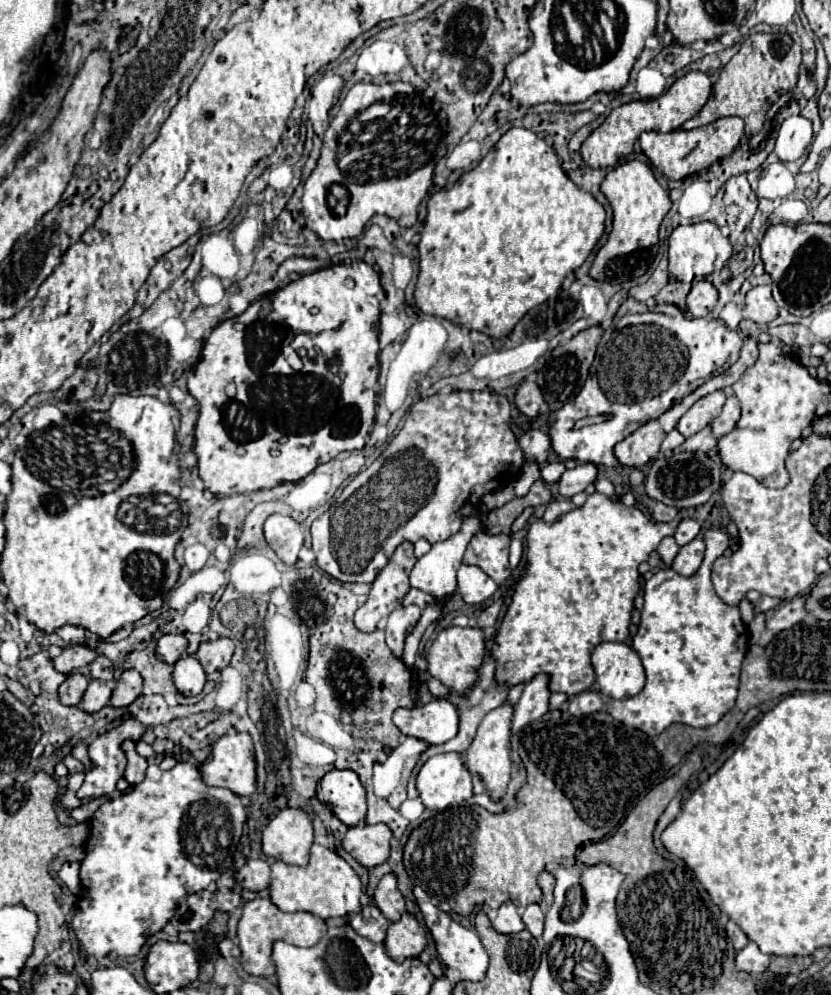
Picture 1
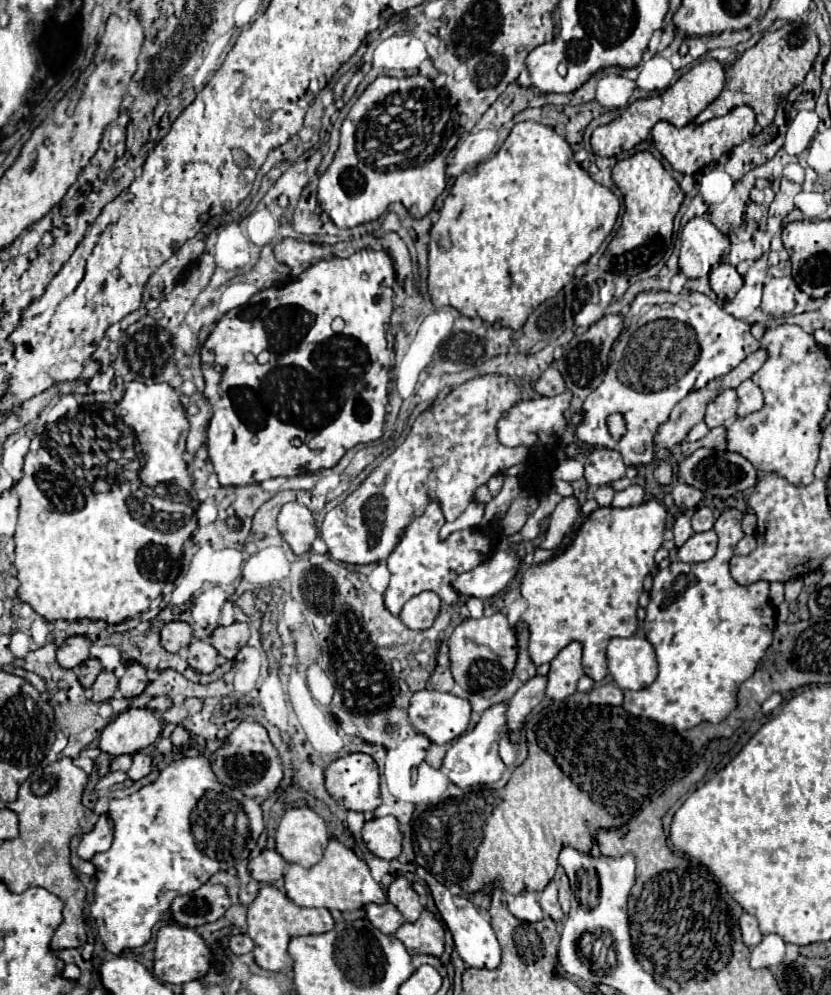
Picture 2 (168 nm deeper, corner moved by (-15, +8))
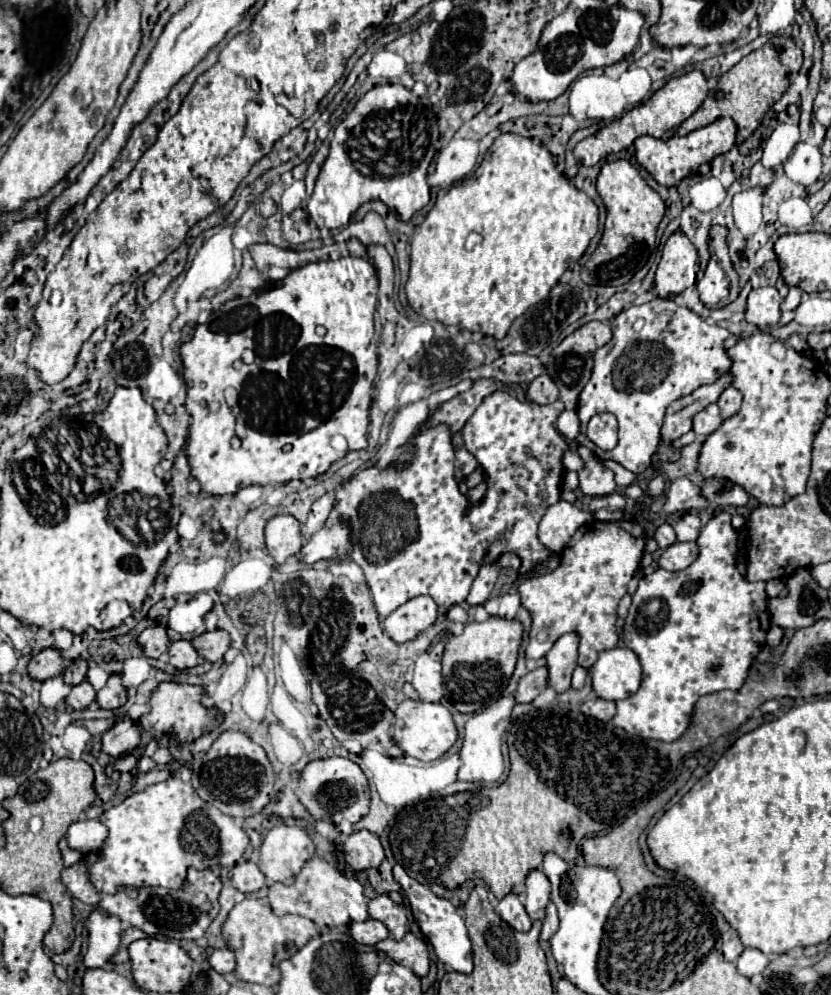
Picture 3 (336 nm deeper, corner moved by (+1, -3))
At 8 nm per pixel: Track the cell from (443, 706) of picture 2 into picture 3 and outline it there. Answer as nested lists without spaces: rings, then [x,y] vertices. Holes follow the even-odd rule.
[[[410,698],[400,702],[396,710],[396,722],[394,722],[394,742],[404,754],[414,756],[422,762],[432,762],[438,760],[442,754],[446,754],[456,740],[458,740],[458,732],[452,720],[452,712],[444,704],[440,702],[428,704]]]

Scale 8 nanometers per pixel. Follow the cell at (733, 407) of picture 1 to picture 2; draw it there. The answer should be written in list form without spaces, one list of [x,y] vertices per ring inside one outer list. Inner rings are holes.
[[[750,379],[744,381],[744,383],[740,383],[740,387],[736,389],[736,393],[738,393],[738,417],[750,415],[750,413],[762,409],[762,405],[764,405],[762,391]]]

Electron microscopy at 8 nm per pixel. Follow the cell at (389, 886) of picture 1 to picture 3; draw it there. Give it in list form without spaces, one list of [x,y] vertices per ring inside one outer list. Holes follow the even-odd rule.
[[[376,896],[368,904],[368,912],[372,920],[380,920],[394,940],[404,938],[406,934],[406,909],[403,905],[392,902],[388,896]]]

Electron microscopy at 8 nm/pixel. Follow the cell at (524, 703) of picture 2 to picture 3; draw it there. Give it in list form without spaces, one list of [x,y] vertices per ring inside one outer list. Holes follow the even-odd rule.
[[[548,666],[528,672],[516,690],[516,702],[532,702],[548,686]]]

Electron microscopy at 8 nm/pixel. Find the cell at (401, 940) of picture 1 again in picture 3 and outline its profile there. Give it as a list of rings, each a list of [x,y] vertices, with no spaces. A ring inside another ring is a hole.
[[[406,932],[402,940],[386,938],[376,944],[376,950],[388,954],[394,962],[408,966],[418,978],[424,978],[428,974],[428,946],[424,940],[416,938],[412,932]]]

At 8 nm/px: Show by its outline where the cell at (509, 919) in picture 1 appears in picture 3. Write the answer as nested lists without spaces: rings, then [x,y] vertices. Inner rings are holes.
[[[508,894],[504,896],[498,906],[496,906],[496,912],[502,916],[502,920],[506,920],[512,928],[516,930],[522,930],[522,932],[528,932],[530,926],[532,926],[532,920],[528,918],[526,914],[526,908],[522,906],[520,898],[516,894]]]

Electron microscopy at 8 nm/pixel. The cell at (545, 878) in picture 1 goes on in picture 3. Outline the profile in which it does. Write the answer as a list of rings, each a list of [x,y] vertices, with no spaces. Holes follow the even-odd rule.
[[[550,902],[548,910],[546,910],[546,918],[544,918],[544,926],[542,926],[540,938],[542,940],[550,940],[552,934],[556,934],[556,930],[558,930],[558,914],[556,914],[556,906]]]

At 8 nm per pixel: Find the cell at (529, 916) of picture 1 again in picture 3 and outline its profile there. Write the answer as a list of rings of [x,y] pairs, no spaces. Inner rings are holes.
[[[530,870],[526,878],[524,906],[532,920],[542,920],[550,902],[550,882],[542,870]]]

